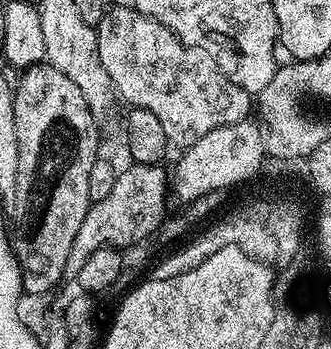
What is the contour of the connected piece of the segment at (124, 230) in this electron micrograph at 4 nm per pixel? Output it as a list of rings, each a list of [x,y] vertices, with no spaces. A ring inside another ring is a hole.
[[[136,163],[130,164],[130,166],[130,169],[122,168],[118,172],[115,187],[111,187],[111,191],[104,199],[96,199],[90,204],[83,224],[79,226],[79,232],[75,234],[75,243],[71,243],[71,255],[67,255],[67,267],[64,276],[66,282],[76,282],[83,263],[87,263],[87,259],[91,259],[91,255],[95,255],[95,251],[104,249],[108,245],[122,251],[128,250],[128,245],[137,245],[140,241],[147,240],[148,237],[149,239],[152,238],[161,228],[162,222],[165,221],[167,217],[165,193],[167,197],[171,185],[167,180],[167,173],[163,171],[164,168],[161,165],[138,165]]]

